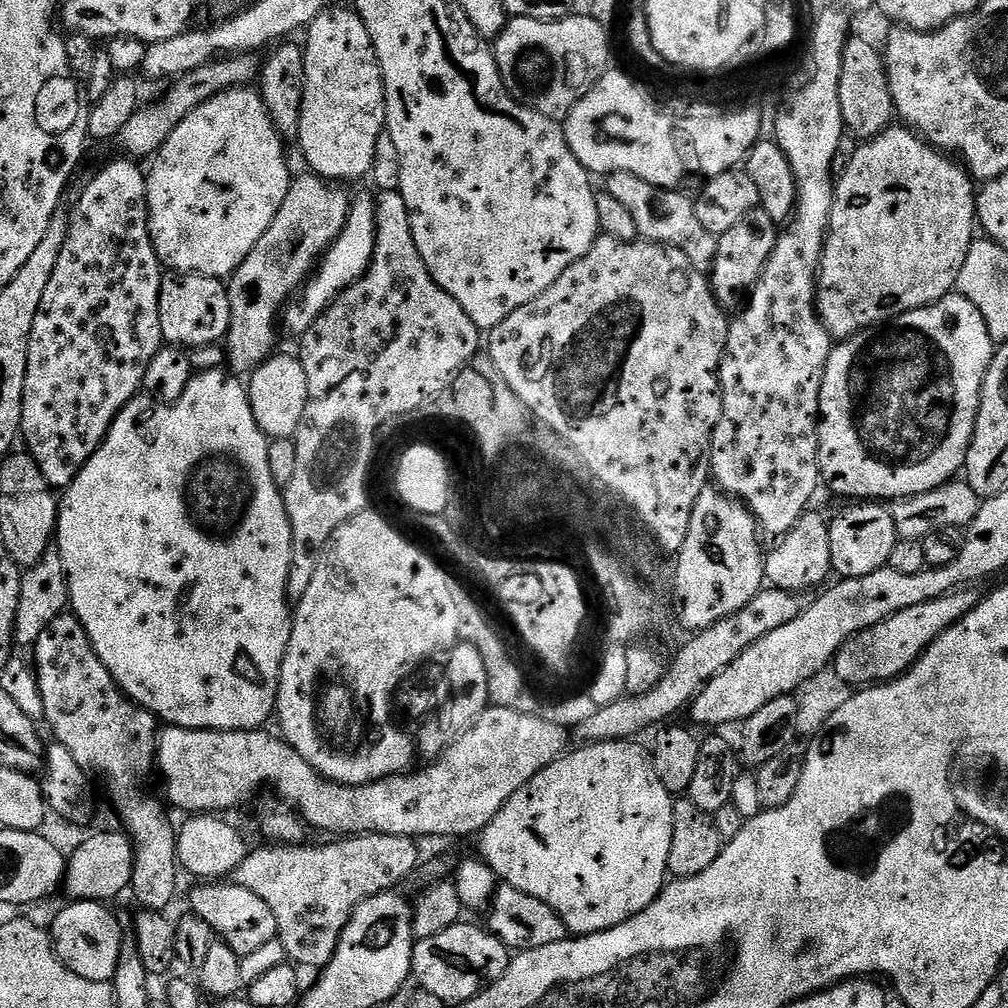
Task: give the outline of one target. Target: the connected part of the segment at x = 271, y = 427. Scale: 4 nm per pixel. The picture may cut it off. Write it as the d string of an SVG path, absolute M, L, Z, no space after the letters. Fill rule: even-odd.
M295 355L269 356L247 377L246 387L250 398L250 410L254 410L254 422L258 422L265 436L269 440L295 437L308 401L306 370L302 370L300 359Z

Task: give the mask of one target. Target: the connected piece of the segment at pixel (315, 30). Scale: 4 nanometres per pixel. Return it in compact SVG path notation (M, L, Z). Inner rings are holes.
M337 6L320 12L318 18L314 18L314 22L308 25L306 35L308 35L308 41L303 41L302 44L306 70L304 71L304 93L302 94L302 118L300 119L300 131L298 133L300 152L304 155L305 162L312 167L309 169L315 175L323 178L323 180L329 182L348 182L344 180L360 180L363 176L365 179L372 170L374 150L376 149L378 138L386 130L384 118L384 79L382 78L382 70L380 69L380 63L374 50L374 42L370 42L370 30L366 30L362 18L351 7L343 8L343 6Z

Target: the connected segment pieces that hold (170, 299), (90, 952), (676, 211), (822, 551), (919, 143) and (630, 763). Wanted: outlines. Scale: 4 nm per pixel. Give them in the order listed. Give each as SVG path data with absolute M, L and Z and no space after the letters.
M169 271L160 277L158 314L162 322L162 334L169 345L191 350L220 344L227 337L230 326L227 283L218 276Z
M72 900L52 920L50 935L52 949L64 965L78 978L106 984L118 970L118 954L122 954L124 929L120 927L120 916L112 913L107 903L99 900Z
M625 172L611 173L607 180L606 190L614 194L614 198L618 198L618 202L622 202L622 206L626 206L626 210L634 217L639 239L682 250L682 254L686 254L686 258L690 258L692 265L700 272L711 273L718 237L698 223L696 201L691 195L687 196L684 190L656 188L650 182Z
M815 510L805 512L804 517L785 536L775 541L776 549L767 553L764 561L765 581L773 588L793 594L805 594L816 587L819 589L825 583L823 580L833 575L828 526L829 521L823 520Z
M889 126L884 129L884 131L878 133L878 135L872 137L871 140L863 141L859 145L860 149L853 154L848 160L848 165L844 168L844 173L839 173L838 179L834 184L834 191L832 194L832 212L828 216L828 235L824 237L824 253L820 259L820 274L818 277L818 287L816 289L816 313L820 316L820 320L826 326L826 330L831 336L833 336L837 341L847 340L849 336L855 334L855 332L863 332L864 329L873 326L883 325L885 322L891 322L896 319L897 316L901 316L904 312L909 312L915 308L925 308L927 304L933 304L935 300L941 300L942 297L949 295L955 289L956 279L958 274L962 270L962 262L966 262L966 254L970 250L972 241L974 239L974 233L972 233L972 227L975 229L977 227L978 221L976 218L976 197L977 193L972 192L972 187L974 187L974 181L968 174L968 169L964 167L963 163L957 162L951 155L945 154L938 148L933 148L923 136L912 131L911 128L907 126L899 126L900 128L895 128L895 126Z
M607 740L601 744L585 743L583 746L576 746L571 750L565 751L563 756L559 756L550 766L546 766L510 802L498 810L498 814L485 826L484 831L479 833L480 840L479 859L489 864L494 870L494 874L503 883L514 886L550 906L562 918L562 922L568 927L569 933L576 936L592 936L596 932L605 932L630 918L634 918L646 906L650 906L660 897L660 893L666 887L669 879L668 859L670 858L670 842L672 841L672 806L674 803L673 793L662 786L658 774L654 770L649 753L644 752L636 745L636 742L626 740Z

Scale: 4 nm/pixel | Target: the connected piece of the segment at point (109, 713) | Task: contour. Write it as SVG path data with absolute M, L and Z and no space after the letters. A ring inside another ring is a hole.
M65 614L54 618L54 622L50 622L50 626L46 626L46 630L42 630L42 634L39 635L38 642L34 646L35 652L34 669L38 690L41 691L42 703L45 707L42 719L52 727L52 732L56 735L53 736L55 743L66 746L66 750L74 754L74 762L78 762L78 766L82 766L85 773L93 777L101 776L108 783L112 804L116 807L121 822L124 823L123 831L132 842L136 861L132 871L131 895L136 895L141 909L149 912L168 910L172 899L176 896L176 879L182 876L182 869L176 858L177 829L174 824L172 828L172 820L168 817L169 809L159 795L151 796L147 792L148 779L154 776L154 769L157 767L158 721L156 716L150 710L143 708L141 704L135 704L114 682L110 670L106 670L102 658L98 658L82 622L75 614Z

